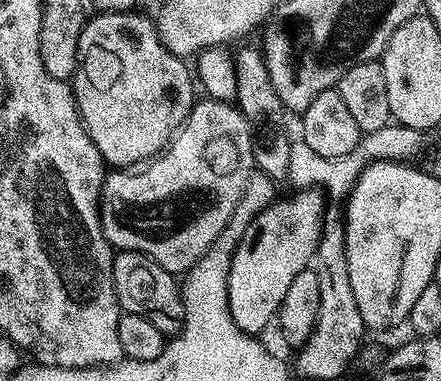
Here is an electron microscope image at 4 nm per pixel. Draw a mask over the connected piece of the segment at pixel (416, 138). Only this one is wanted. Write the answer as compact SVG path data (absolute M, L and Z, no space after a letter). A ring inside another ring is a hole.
M391 123L379 130L365 133L360 144L357 144L346 156L319 155L308 144L296 139L291 142L289 155L289 180L296 181L297 188L320 188L329 196L342 198L354 187L360 174L374 161L409 160L422 145L421 130L408 128L407 125Z

